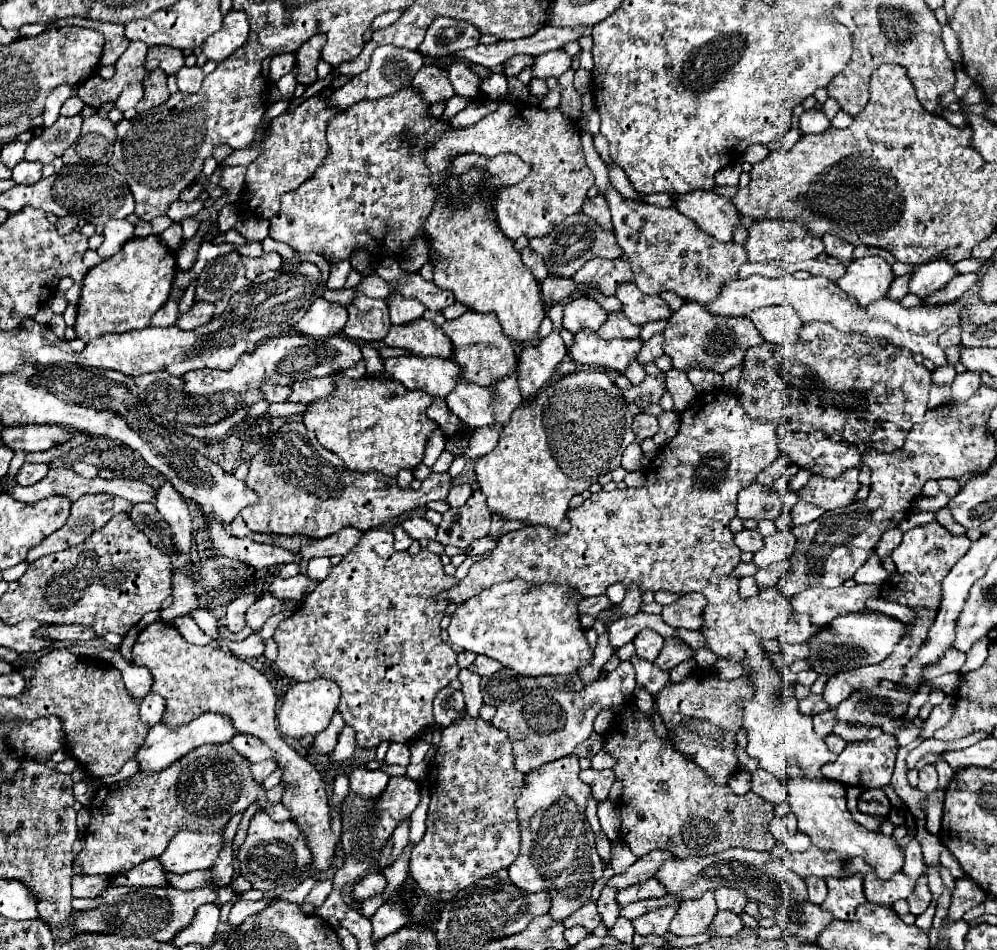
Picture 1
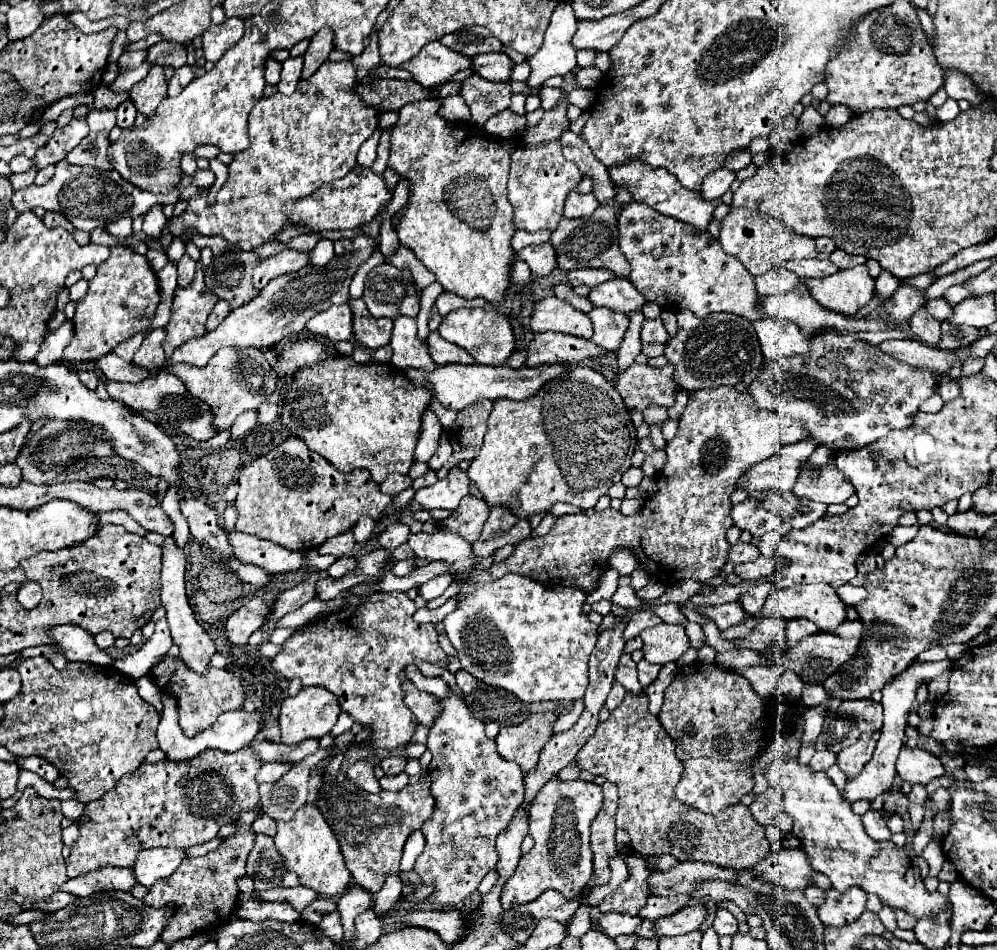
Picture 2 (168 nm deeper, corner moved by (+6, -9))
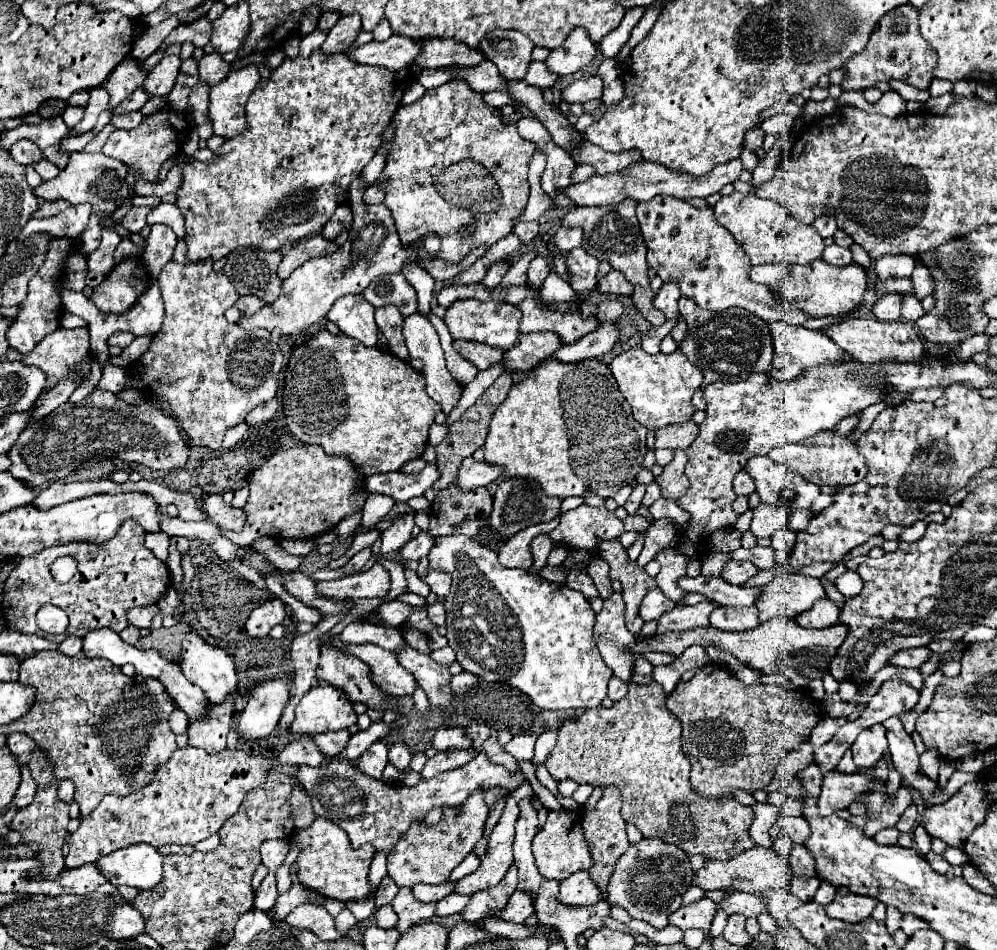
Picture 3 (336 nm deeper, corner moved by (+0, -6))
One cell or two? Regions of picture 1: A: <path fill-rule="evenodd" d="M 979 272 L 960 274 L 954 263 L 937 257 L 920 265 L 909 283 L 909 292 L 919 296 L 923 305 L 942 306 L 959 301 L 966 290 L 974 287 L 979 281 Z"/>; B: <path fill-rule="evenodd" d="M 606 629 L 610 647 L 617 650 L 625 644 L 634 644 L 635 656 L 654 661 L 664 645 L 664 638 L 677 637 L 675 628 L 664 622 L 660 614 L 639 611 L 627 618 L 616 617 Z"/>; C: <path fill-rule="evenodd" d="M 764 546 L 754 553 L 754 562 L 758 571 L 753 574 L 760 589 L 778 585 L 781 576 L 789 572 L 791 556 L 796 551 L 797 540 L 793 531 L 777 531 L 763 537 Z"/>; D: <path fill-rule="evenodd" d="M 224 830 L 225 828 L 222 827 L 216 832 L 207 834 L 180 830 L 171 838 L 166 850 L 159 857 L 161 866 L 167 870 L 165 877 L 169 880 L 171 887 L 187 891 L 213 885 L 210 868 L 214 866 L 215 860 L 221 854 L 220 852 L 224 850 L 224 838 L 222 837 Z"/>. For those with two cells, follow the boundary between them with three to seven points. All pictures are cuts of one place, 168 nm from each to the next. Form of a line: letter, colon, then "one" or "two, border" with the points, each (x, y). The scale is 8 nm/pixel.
A: two, border (960, 274), (943, 288), (921, 298)
B: two, border (664, 637), (656, 631), (645, 627), (632, 641)
C: two, border (789, 559), (769, 563), (758, 569)
D: two, border (209, 869), (195, 869), (185, 873), (169, 871), (167, 873)

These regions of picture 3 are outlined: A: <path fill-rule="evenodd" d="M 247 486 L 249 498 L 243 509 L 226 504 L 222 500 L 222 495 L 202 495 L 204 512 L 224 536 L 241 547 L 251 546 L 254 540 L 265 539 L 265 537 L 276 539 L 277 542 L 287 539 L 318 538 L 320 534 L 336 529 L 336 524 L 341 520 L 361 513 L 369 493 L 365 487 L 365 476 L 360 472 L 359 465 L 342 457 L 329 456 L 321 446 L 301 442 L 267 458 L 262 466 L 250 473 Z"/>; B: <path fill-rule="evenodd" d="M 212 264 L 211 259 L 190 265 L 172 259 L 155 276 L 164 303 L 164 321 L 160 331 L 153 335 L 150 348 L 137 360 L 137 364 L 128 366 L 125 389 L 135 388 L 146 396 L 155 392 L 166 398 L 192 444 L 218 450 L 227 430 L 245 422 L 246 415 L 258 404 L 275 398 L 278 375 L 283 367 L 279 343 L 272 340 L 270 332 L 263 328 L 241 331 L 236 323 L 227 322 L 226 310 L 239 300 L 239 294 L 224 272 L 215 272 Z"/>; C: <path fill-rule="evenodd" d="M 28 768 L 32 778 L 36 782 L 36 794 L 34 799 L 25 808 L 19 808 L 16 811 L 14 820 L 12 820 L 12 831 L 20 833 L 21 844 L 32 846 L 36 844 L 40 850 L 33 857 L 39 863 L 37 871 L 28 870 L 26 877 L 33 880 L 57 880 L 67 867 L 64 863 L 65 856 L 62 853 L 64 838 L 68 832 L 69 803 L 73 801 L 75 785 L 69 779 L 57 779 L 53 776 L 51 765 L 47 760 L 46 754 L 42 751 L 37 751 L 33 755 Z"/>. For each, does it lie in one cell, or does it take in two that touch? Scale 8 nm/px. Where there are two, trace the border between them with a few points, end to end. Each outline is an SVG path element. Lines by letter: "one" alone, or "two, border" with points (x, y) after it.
A: two, border (243, 509), (245, 520), (239, 531), (219, 527)
B: one
C: two, border (57, 779), (55, 781), (57, 795), (68, 803)

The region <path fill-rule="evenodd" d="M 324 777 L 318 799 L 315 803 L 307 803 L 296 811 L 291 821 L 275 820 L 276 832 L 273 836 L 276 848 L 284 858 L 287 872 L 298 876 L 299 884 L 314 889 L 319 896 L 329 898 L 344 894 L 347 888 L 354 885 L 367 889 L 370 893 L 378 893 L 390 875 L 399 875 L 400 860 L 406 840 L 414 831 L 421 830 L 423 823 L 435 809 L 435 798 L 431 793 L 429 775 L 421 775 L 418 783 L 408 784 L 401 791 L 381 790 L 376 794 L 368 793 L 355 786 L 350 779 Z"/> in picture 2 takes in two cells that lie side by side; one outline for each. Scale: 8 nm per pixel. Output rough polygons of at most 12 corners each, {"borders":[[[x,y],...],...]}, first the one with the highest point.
{"borders":[[[429,775],[368,793],[324,777],[318,807],[352,883],[378,893],[435,809]],[[313,803],[273,836],[287,872],[329,898],[352,876],[336,836]]]}

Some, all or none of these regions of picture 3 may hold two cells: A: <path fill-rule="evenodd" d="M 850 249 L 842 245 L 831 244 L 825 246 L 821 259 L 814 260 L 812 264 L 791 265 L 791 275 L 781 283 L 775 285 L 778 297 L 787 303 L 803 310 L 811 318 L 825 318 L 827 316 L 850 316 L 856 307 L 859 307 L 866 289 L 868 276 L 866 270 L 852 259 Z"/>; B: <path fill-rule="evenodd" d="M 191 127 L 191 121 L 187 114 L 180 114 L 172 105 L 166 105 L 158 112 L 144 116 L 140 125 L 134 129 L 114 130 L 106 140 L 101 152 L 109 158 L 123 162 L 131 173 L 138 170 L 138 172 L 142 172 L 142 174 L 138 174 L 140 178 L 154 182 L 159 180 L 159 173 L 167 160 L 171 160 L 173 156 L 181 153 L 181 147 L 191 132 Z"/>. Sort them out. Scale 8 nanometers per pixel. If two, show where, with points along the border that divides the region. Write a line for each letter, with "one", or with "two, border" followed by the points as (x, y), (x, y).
A: two, border (820, 259), (836, 266), (852, 263)
B: one

